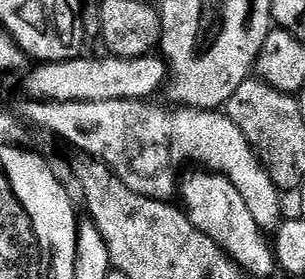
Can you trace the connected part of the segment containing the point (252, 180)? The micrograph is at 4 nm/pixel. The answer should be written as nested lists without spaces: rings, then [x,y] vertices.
[[[23,99],[20,103],[17,113],[24,122],[33,124],[43,128],[49,129],[55,136],[60,137],[63,141],[68,141],[71,145],[76,145],[80,150],[80,154],[88,157],[93,157],[97,161],[103,161],[113,172],[125,183],[125,187],[129,187],[129,191],[137,191],[137,195],[145,195],[146,197],[158,197],[160,199],[171,199],[177,193],[177,173],[175,177],[175,161],[195,161],[191,163],[198,163],[202,168],[212,173],[224,173],[228,179],[233,183],[241,195],[245,198],[245,203],[249,206],[249,211],[253,214],[253,219],[257,219],[257,227],[264,231],[278,230],[281,222],[284,220],[283,205],[279,202],[281,190],[278,185],[273,183],[271,172],[263,166],[263,162],[259,160],[255,150],[251,148],[250,143],[245,139],[245,135],[241,131],[241,127],[237,127],[237,123],[233,123],[233,119],[227,116],[226,112],[216,111],[214,109],[189,109],[186,107],[170,107],[166,109],[163,105],[151,105],[155,103],[148,103],[146,100],[142,101],[122,101],[121,99],[113,99],[112,101],[37,101],[34,99]]]

